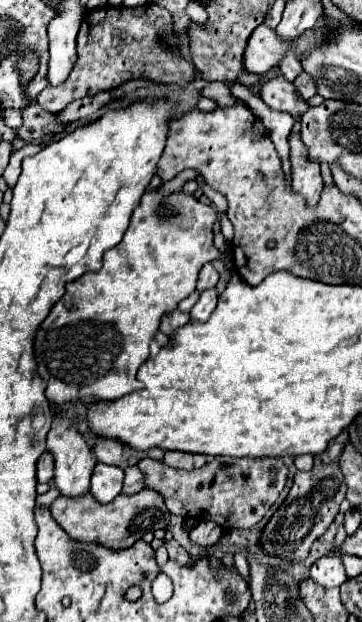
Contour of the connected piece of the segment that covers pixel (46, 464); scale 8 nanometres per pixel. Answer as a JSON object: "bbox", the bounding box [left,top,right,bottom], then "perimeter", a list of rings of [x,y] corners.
{"bbox":[37,452,53,482],"perimeter":[[[45,452],[37,462],[37,480],[39,482],[51,482],[53,478],[53,458],[49,452]]]}

